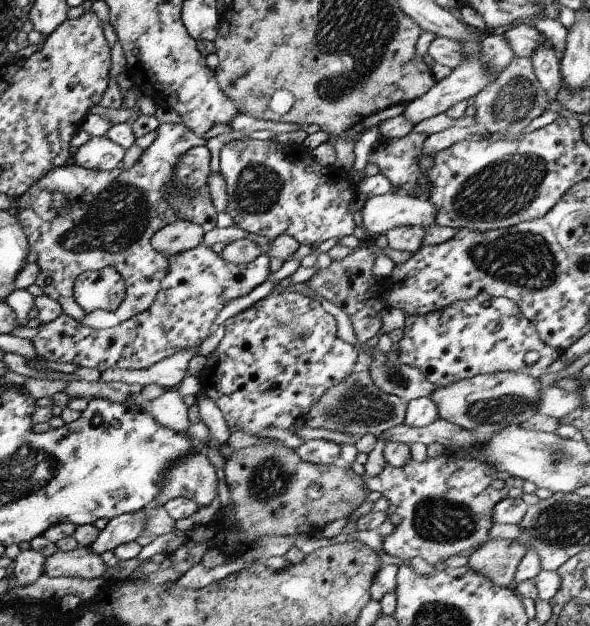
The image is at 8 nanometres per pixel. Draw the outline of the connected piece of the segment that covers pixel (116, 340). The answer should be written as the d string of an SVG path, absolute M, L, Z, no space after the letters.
M201 242L188 251L167 258L168 271L154 301L145 311L106 330L84 327L62 313L53 321L38 325L38 333L30 339L32 349L39 359L74 364L100 373L112 367L148 369L180 349L199 347L211 334L213 321L226 303L247 295L267 279L268 259L266 254L258 255L246 265L233 265Z

